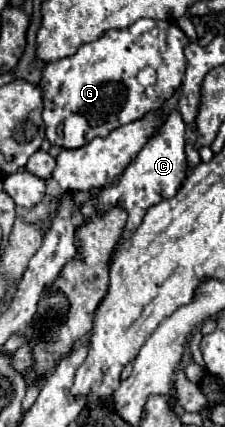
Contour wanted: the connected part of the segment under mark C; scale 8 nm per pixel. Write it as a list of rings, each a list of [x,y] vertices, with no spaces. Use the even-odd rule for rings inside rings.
[[[172,110],[170,116],[166,118],[166,122],[162,124],[160,132],[148,140],[148,144],[140,150],[138,158],[126,168],[126,172],[122,174],[122,180],[118,182],[118,186],[110,186],[110,188],[102,188],[98,200],[90,200],[88,204],[82,206],[82,214],[86,218],[94,216],[100,210],[106,210],[114,204],[120,204],[128,210],[128,222],[126,222],[126,232],[120,240],[126,242],[130,238],[130,234],[140,226],[146,210],[162,200],[172,198],[178,188],[182,186],[182,180],[186,178],[186,156],[184,156],[184,132],[186,132],[186,124],[180,116],[178,110]]]

